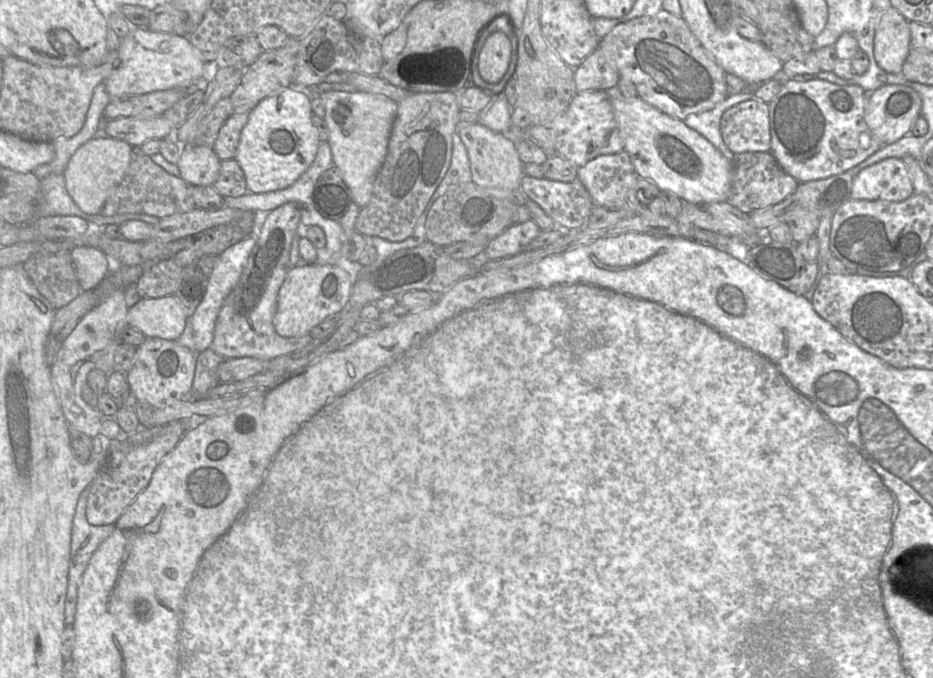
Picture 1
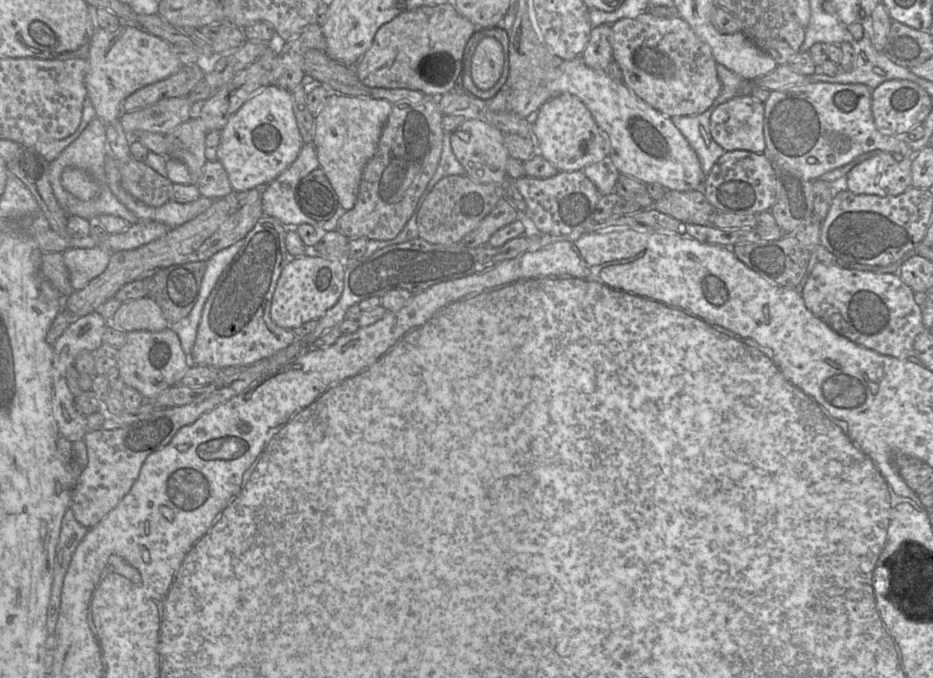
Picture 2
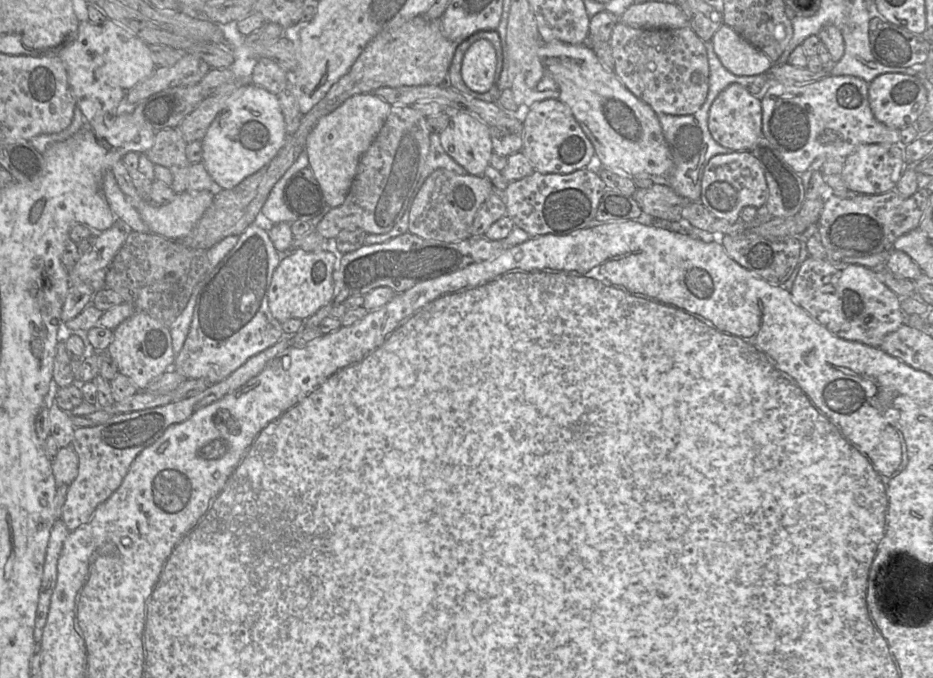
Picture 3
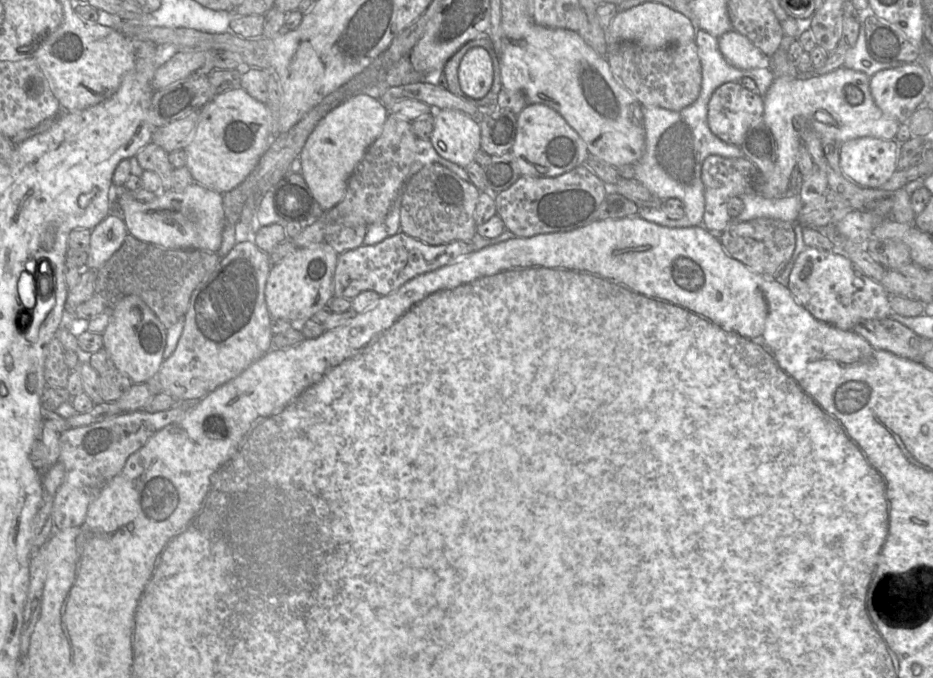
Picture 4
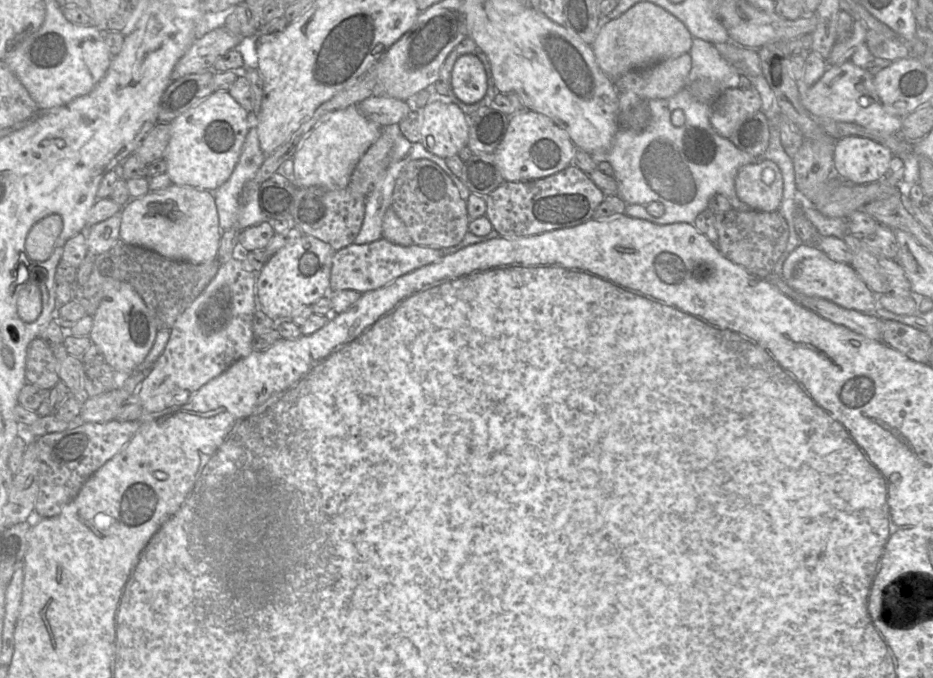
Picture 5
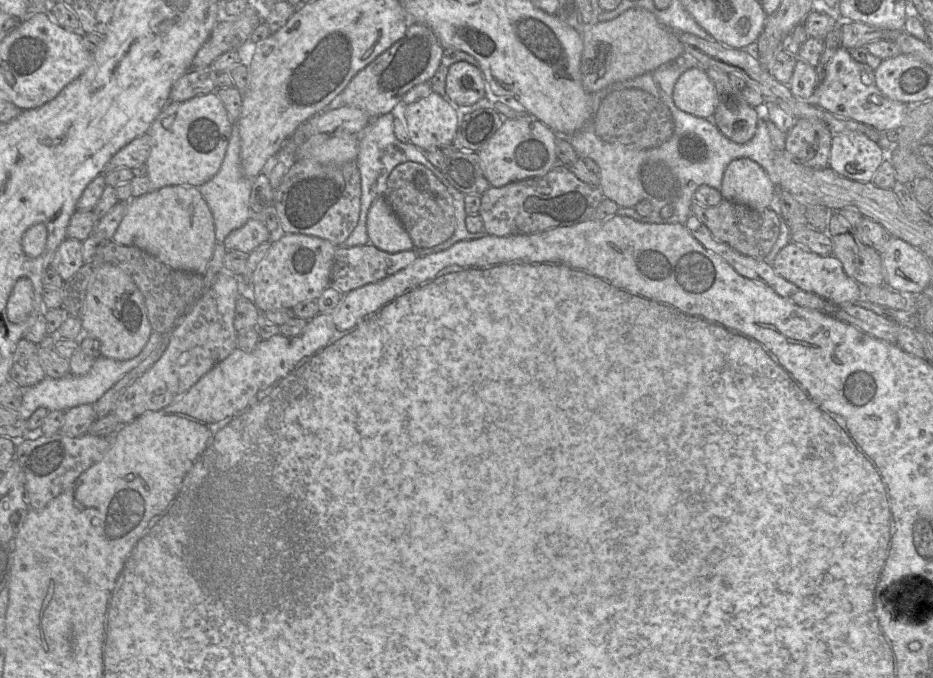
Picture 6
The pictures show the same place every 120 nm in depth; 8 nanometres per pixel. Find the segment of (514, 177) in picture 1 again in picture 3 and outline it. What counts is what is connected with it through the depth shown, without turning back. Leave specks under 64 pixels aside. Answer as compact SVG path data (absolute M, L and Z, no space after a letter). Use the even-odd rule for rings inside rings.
M452 112L448 126L439 134L448 156L469 175L482 176L493 153L489 126L464 112Z

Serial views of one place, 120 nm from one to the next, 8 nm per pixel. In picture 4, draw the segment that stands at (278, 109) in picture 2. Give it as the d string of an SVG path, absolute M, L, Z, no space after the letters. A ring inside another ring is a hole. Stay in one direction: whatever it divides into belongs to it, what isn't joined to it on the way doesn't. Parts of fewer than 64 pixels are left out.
M237 87L214 95L200 110L195 133L183 149L194 184L218 193L231 191L254 169L272 138L272 117L265 103Z

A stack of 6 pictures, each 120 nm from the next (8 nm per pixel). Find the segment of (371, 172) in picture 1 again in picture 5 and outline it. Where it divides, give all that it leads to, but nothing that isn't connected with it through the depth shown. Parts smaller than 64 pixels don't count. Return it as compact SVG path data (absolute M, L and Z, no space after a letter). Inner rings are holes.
M357 105L324 116L292 158L292 183L300 188L319 187L330 191L347 188L357 163L380 132L380 127L362 115Z

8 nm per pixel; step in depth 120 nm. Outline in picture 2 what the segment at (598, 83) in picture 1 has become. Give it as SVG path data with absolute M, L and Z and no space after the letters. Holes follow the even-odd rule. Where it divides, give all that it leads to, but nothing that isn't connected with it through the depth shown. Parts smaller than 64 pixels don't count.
M611 25L592 27L589 41L580 58L588 67L606 71L613 60L612 41Z

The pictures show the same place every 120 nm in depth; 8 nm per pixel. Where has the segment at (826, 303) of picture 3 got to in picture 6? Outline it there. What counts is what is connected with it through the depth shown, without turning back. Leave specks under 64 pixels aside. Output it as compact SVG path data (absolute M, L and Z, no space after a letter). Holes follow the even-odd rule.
M790 242L777 254L772 267L781 277L803 291L813 293L833 305L857 304L863 299L863 287L850 278L833 255L821 256Z

